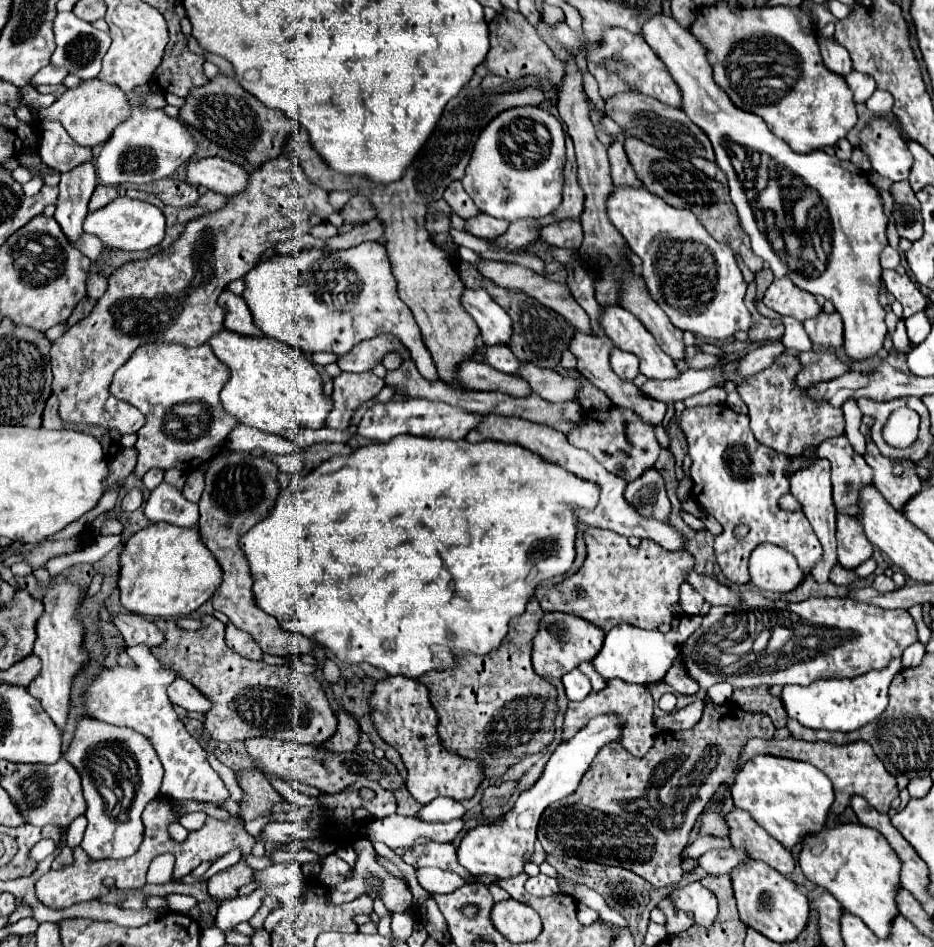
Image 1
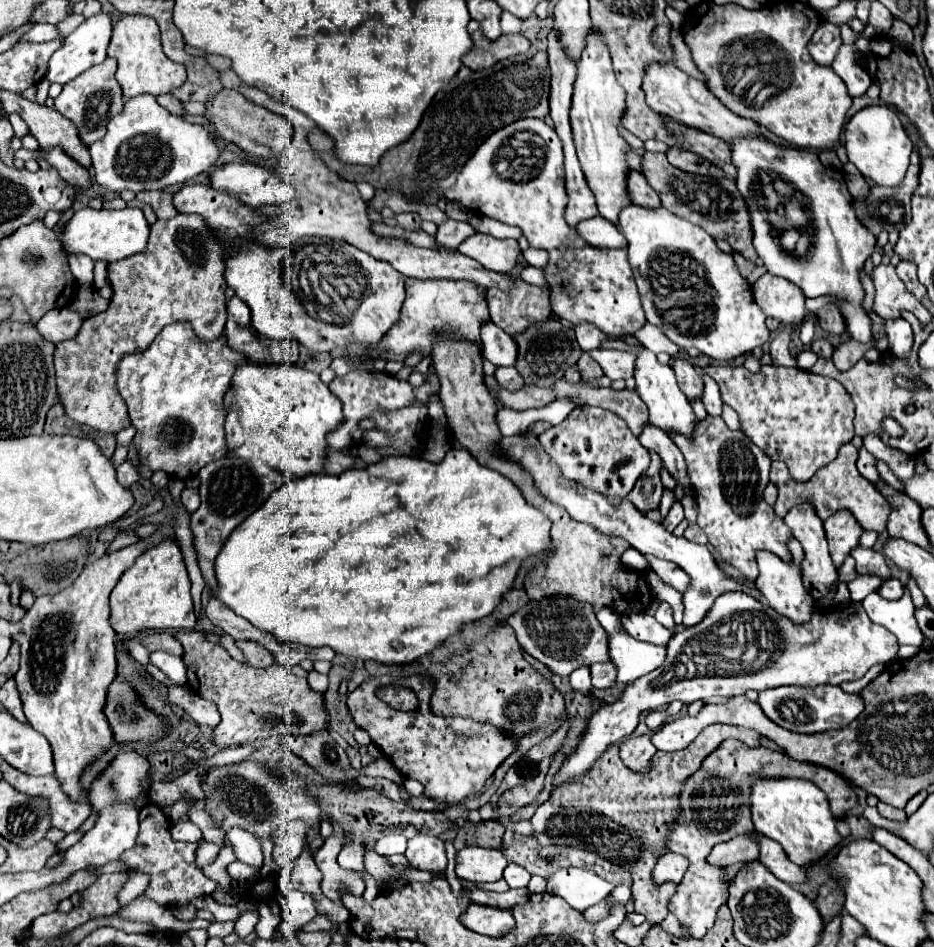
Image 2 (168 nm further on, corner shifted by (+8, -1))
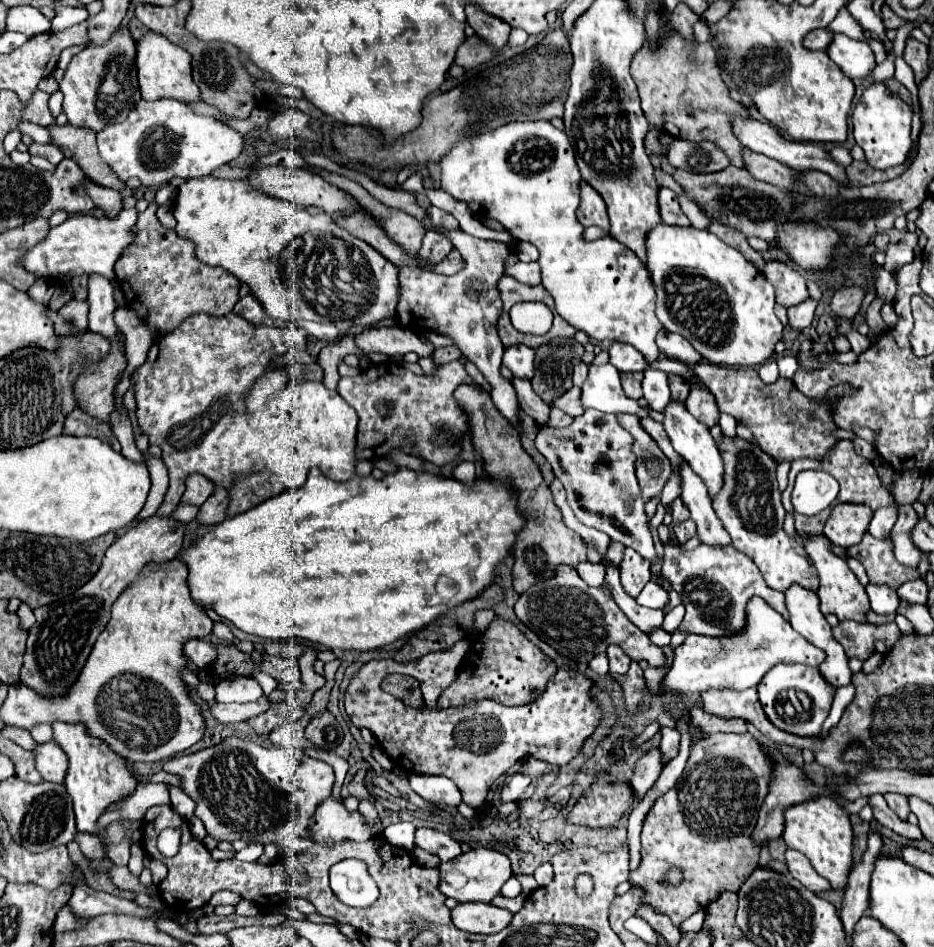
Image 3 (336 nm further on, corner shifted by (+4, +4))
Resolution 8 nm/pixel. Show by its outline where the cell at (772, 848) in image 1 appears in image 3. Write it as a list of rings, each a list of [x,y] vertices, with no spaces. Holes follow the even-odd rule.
[[[787,850],[785,852],[785,862],[787,862],[789,874],[795,880],[799,880],[803,886],[807,886],[811,892],[823,892],[823,890],[831,888],[831,884],[813,870],[813,866],[809,864],[809,860],[801,852]]]

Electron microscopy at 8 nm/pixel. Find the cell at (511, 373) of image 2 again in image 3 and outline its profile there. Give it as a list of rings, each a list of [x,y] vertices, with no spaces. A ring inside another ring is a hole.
[[[511,378],[511,382],[517,392],[521,410],[525,410],[525,414],[535,418],[539,424],[543,424],[549,418],[549,406],[535,394],[535,390],[531,390],[531,382],[523,378]]]

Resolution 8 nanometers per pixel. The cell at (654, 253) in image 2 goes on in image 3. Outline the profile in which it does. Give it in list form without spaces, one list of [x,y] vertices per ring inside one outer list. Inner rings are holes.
[[[659,222],[645,236],[647,268],[657,292],[655,314],[663,328],[687,338],[693,348],[713,364],[745,368],[763,364],[773,354],[775,344],[783,334],[783,324],[773,314],[775,292],[763,274],[749,260],[745,260],[739,250],[727,246],[709,230],[699,230],[695,226],[669,226]]]

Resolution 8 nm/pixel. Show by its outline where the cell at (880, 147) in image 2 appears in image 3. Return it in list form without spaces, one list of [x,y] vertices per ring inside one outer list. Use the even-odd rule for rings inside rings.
[[[871,84],[851,114],[853,138],[865,152],[865,162],[871,168],[887,170],[905,162],[911,150],[911,106],[891,94],[885,84]]]

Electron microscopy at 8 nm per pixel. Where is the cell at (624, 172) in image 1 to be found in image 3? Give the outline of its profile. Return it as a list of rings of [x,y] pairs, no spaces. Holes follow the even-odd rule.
[[[661,186],[659,194],[657,194],[657,200],[659,200],[659,214],[661,214],[663,222],[679,224],[679,226],[689,226],[689,220],[683,214],[683,210],[681,210],[681,206],[677,202],[677,194],[673,190]]]

